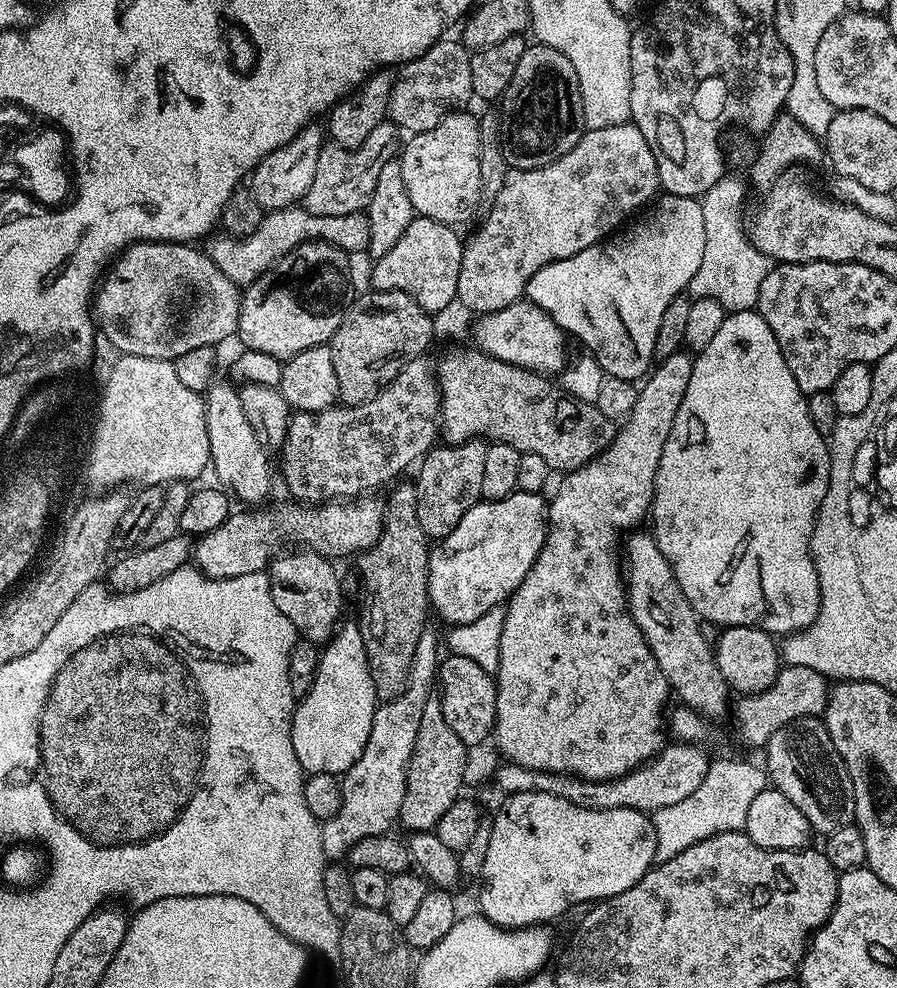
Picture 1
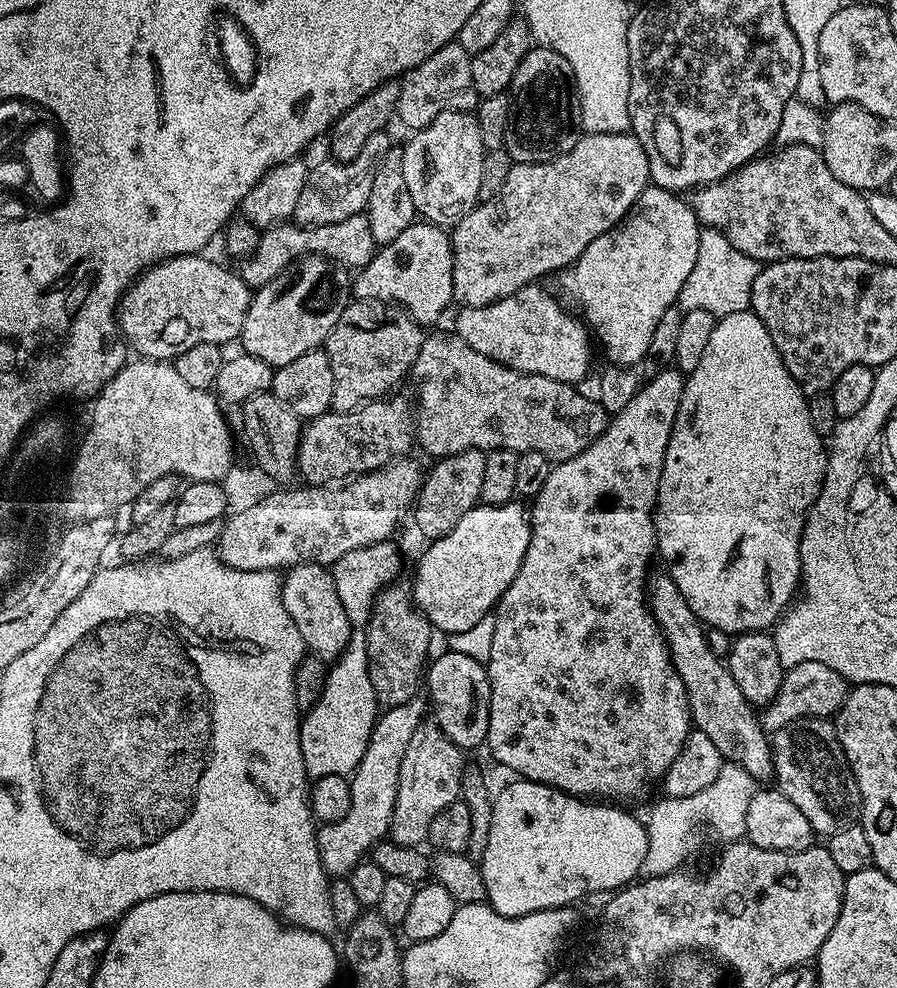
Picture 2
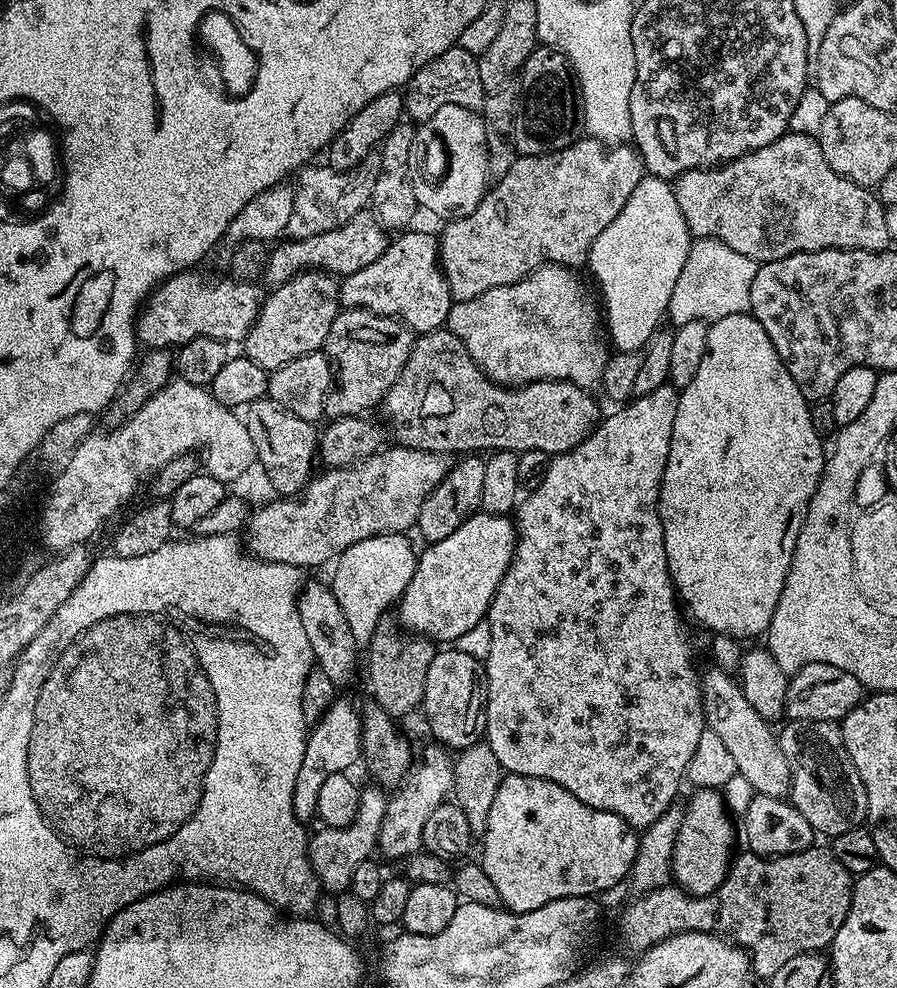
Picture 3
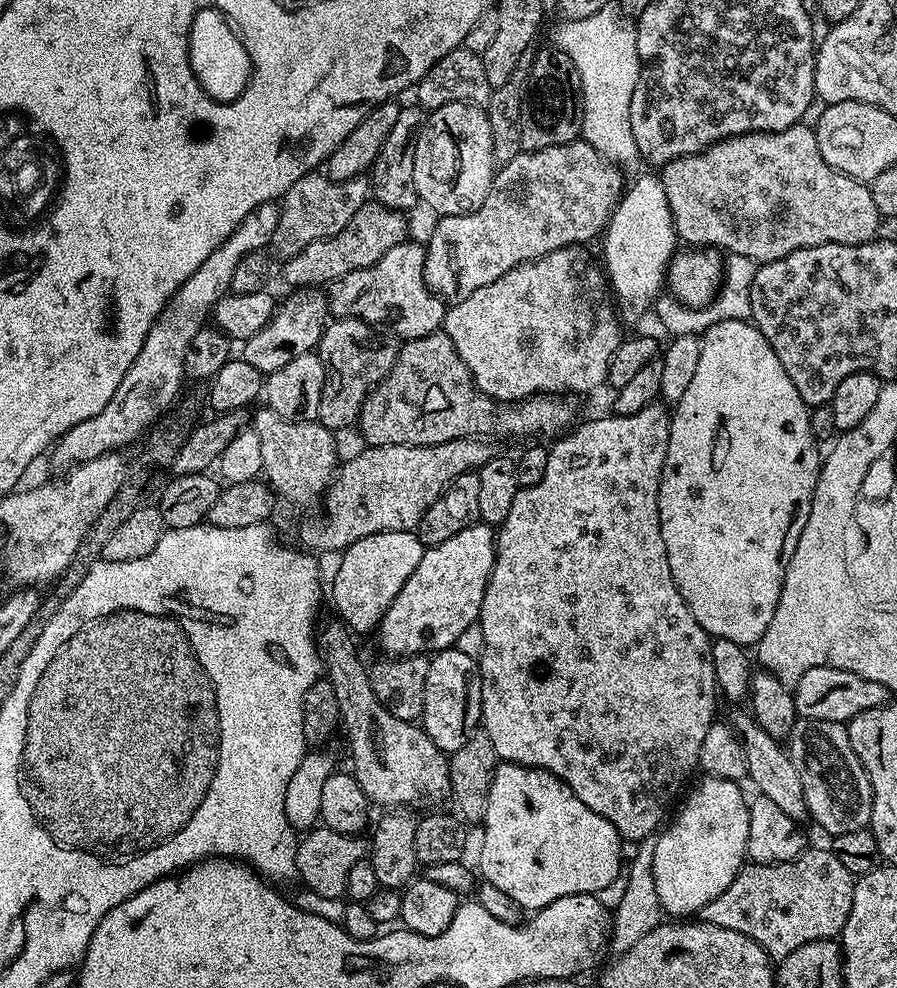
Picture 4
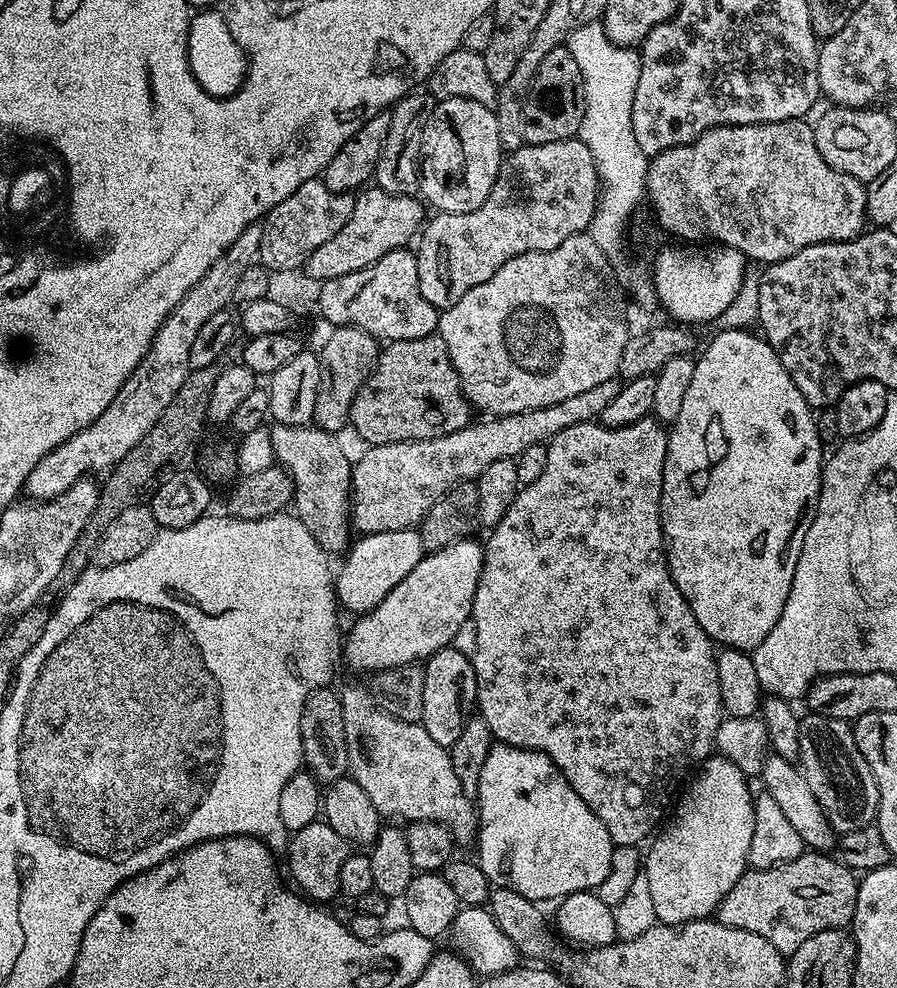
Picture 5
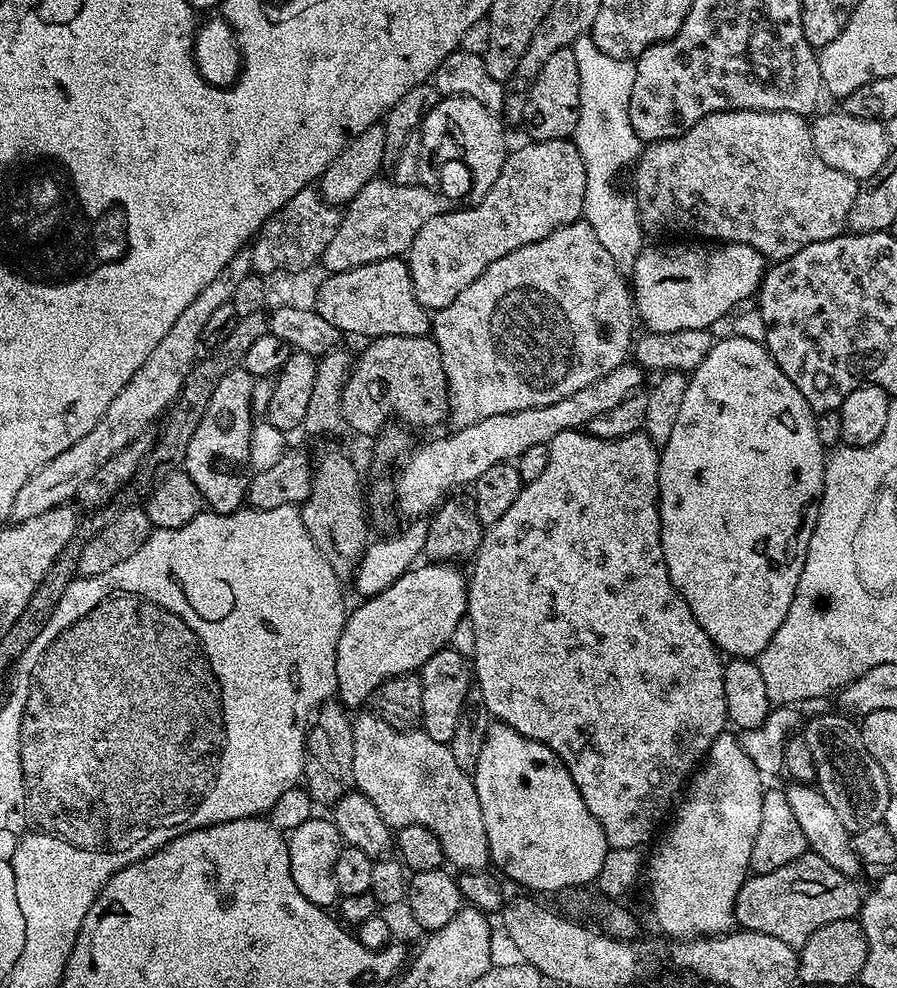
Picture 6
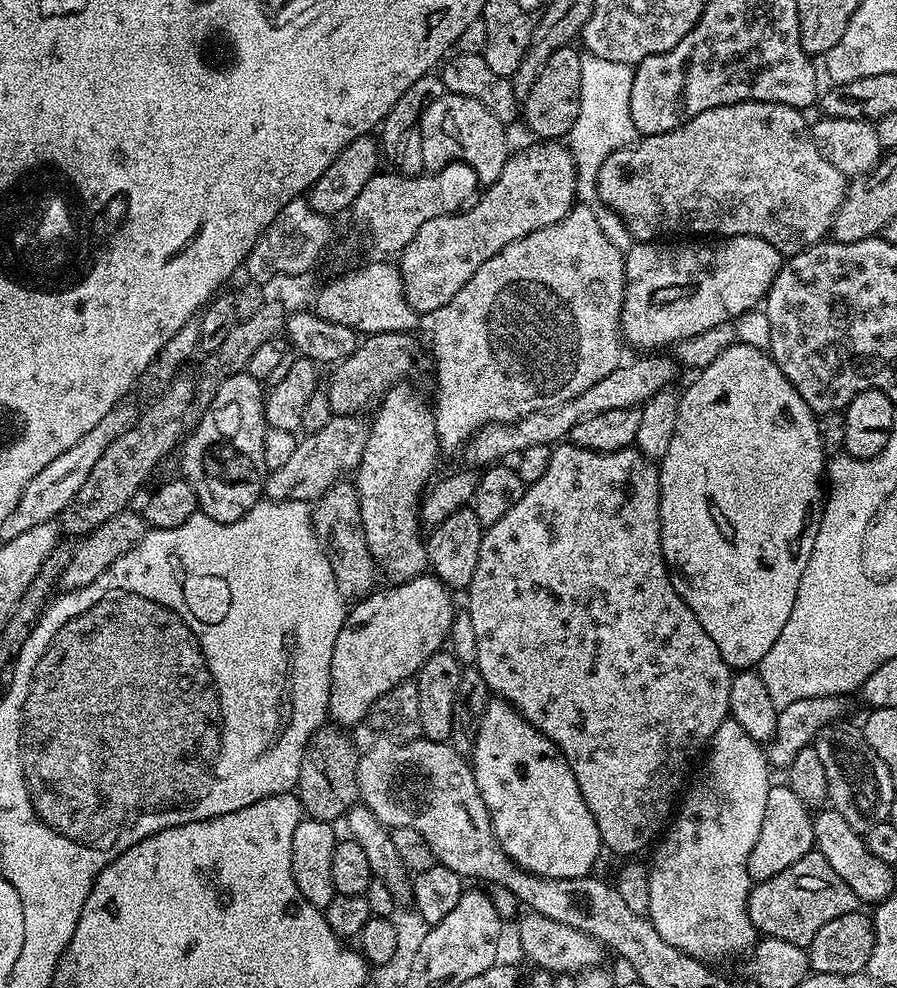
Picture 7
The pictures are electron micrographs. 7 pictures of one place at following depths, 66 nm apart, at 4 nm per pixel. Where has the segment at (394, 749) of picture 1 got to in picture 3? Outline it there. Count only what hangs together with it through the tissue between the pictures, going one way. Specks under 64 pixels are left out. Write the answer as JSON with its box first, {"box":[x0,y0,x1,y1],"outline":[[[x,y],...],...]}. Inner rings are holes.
{"box":[308,786,388,894],"outline":[[[380,786],[364,788],[360,793],[360,808],[356,812],[354,822],[345,828],[321,827],[320,832],[312,832],[308,841],[308,857],[310,866],[318,878],[321,889],[325,893],[339,894],[350,889],[350,877],[360,863],[373,859],[377,851],[378,830],[382,830],[382,818],[388,809],[388,796]]]}

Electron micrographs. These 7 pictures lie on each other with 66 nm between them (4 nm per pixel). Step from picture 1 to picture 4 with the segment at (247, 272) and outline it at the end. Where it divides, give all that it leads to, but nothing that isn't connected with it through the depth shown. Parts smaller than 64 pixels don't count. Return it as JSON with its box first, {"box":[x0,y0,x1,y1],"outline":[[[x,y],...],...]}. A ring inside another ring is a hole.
{"box":[284,202,409,286],"outline":[[[375,202],[362,205],[358,214],[338,230],[330,238],[322,238],[318,242],[310,242],[306,250],[298,250],[298,254],[287,257],[284,264],[284,280],[288,286],[328,286],[332,281],[346,274],[354,274],[354,270],[374,266],[386,250],[394,250],[394,246],[405,243],[409,239],[408,224],[405,213],[395,212]]]}

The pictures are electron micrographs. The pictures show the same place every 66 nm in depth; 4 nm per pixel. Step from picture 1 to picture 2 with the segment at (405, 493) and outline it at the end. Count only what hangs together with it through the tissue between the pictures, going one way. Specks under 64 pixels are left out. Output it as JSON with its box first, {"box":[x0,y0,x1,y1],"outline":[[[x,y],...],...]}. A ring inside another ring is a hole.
{"box":[363,582,434,708],"outline":[[[395,582],[381,589],[369,614],[363,633],[366,655],[370,666],[370,682],[381,705],[393,708],[413,699],[421,689],[424,667],[427,665],[434,629],[413,599],[413,589],[408,584]]]}

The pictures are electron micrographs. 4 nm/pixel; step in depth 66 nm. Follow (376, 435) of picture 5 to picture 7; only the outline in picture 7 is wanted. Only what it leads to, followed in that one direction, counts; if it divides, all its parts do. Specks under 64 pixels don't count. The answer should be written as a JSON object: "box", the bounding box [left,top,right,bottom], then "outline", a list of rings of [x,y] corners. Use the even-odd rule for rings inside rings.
{"box":[326,332,416,416],"outline":[[[383,332],[373,336],[365,335],[360,347],[341,360],[331,369],[332,377],[327,377],[326,391],[333,413],[338,416],[355,416],[363,413],[367,404],[375,405],[384,399],[390,389],[409,379],[416,364],[415,335],[407,332]]]}

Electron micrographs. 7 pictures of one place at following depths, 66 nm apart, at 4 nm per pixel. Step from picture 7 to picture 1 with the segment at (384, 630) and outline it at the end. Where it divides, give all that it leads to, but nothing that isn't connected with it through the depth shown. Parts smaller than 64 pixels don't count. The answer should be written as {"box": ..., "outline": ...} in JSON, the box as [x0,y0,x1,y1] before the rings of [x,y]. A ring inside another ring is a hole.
{"box":[428,491,548,626],"outline":[[[515,491],[501,500],[481,499],[480,503],[473,506],[470,510],[466,510],[466,514],[462,514],[462,522],[458,522],[458,526],[454,526],[454,530],[450,530],[450,534],[439,541],[428,553],[428,602],[431,611],[435,615],[437,612],[445,620],[445,625],[455,626],[457,624],[465,624],[466,622],[474,622],[474,618],[482,618],[482,614],[486,614],[486,610],[501,607],[508,597],[514,594],[514,590],[518,590],[518,586],[522,586],[522,578],[526,578],[526,574],[530,574],[530,566],[534,566],[534,562],[544,545],[547,533],[548,505],[541,493]]]}

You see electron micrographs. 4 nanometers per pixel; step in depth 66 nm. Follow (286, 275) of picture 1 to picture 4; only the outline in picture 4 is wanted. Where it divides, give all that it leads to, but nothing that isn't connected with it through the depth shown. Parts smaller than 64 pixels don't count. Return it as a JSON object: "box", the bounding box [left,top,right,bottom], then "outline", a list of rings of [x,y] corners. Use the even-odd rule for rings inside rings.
{"box":[242,286,328,374],"outline":[[[300,286],[288,296],[288,301],[281,303],[266,326],[258,330],[249,340],[243,341],[242,359],[250,362],[254,370],[262,374],[282,370],[286,362],[298,358],[298,354],[306,354],[313,351],[320,343],[320,335],[326,327],[326,313],[328,312],[328,297],[319,287]]]}

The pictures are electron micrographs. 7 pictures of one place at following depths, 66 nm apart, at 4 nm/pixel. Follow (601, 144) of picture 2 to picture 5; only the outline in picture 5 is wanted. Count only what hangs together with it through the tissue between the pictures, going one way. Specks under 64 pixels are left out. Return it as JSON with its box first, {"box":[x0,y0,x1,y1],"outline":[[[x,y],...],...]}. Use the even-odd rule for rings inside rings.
{"box":[414,138,599,310],"outline":[[[578,138],[523,144],[518,151],[507,153],[486,202],[478,210],[466,214],[437,211],[436,217],[423,225],[414,248],[422,298],[437,310],[449,308],[466,290],[492,277],[502,262],[510,262],[518,254],[554,250],[566,238],[587,232],[599,196],[596,163]]]}

